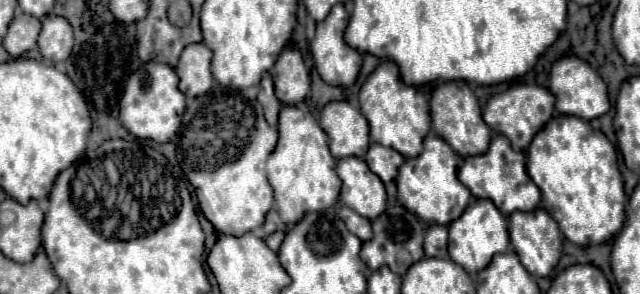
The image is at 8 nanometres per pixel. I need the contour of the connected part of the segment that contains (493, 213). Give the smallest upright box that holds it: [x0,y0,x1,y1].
[449,200,509,274]

